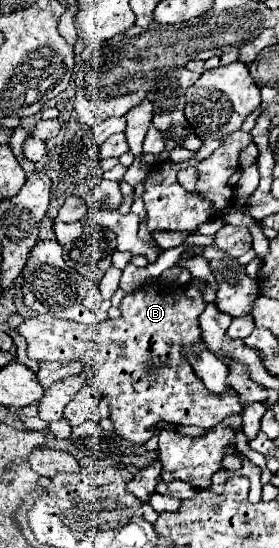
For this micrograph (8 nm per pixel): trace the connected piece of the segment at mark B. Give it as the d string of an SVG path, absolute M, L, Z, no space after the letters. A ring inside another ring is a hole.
M190 282L178 288L146 284L122 298L122 316L113 319L89 297L86 306L92 308L96 316L92 322L58 320L42 314L24 320L16 330L28 342L28 356L38 362L78 360L84 364L88 380L102 390L110 406L110 420L118 436L142 444L150 438L158 420L176 426L194 424L208 430L228 414L241 414L242 403L232 390L226 394L212 394L206 390L182 354L186 350L204 348L198 316L206 308L202 298L206 286L206 282Z

